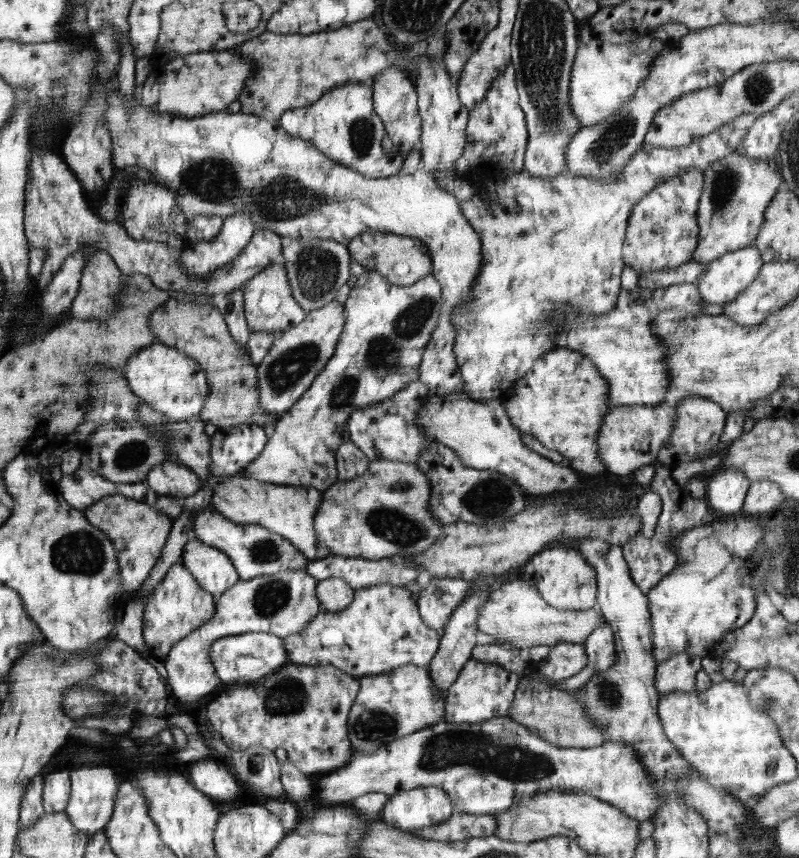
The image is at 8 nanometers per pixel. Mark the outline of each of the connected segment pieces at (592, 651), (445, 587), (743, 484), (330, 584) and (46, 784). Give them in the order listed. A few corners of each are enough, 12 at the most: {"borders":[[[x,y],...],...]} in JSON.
{"borders":[[[604,622],[583,644],[588,664],[607,670],[615,664],[614,638]],[[423,578],[420,619],[441,633],[470,581]],[[735,469],[716,470],[707,482],[714,513],[740,512],[750,480]],[[343,579],[317,580],[323,611],[341,612],[354,589]],[[70,768],[43,777],[42,810],[65,812]]]}

